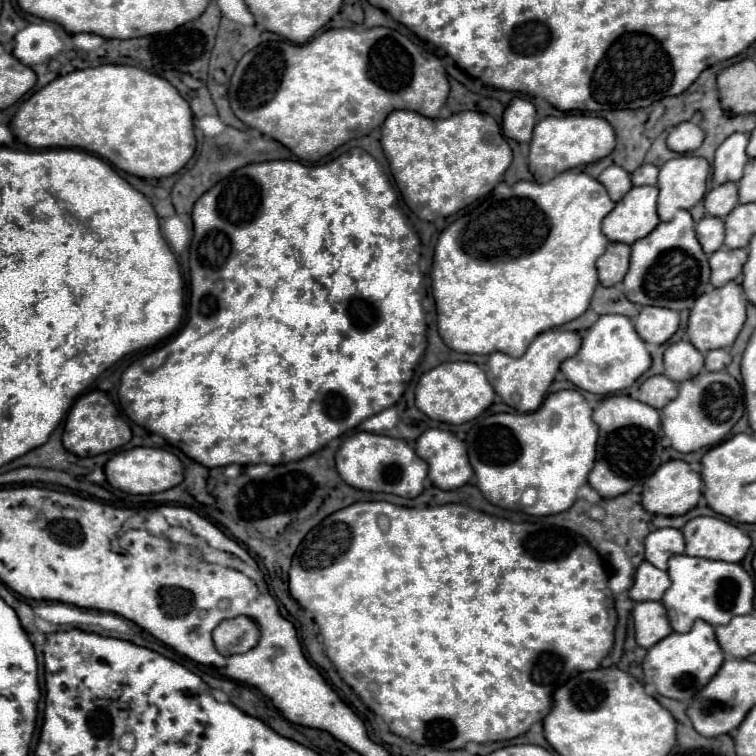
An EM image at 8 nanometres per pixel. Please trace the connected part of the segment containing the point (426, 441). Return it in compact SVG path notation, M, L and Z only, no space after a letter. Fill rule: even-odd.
M429 429L415 441L415 451L429 465L429 479L443 491L463 487L471 477L465 443L443 429Z

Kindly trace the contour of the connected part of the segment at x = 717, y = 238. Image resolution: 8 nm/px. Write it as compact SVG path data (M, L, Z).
M707 215L695 225L695 231L697 231L697 239L707 255L711 255L713 251L723 247L723 233L725 233L723 219Z

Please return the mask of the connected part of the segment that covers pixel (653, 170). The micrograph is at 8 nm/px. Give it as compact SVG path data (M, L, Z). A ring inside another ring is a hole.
M641 165L637 171L631 173L633 185L657 185L659 169L655 165Z

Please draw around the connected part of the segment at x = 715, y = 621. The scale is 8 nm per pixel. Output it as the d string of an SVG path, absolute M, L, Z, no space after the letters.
M673 555L669 559L669 577L671 587L663 595L661 603L667 609L673 631L691 631L697 619L703 619L713 627L725 625L735 615L747 615L753 611L755 581L739 563Z

